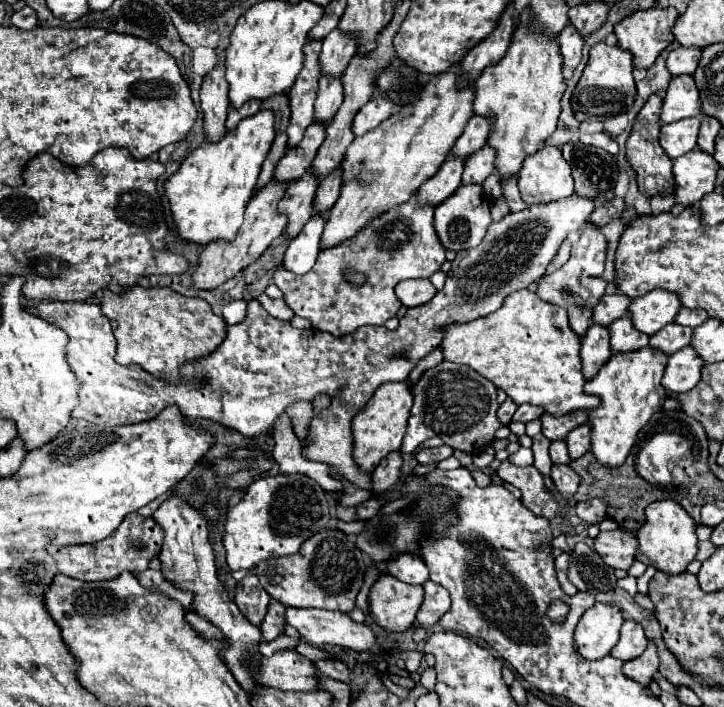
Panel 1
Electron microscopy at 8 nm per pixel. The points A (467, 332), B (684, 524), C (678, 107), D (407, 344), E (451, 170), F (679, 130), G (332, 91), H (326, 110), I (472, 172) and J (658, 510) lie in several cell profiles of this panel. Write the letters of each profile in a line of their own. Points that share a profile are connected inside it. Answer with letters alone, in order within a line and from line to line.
A
B J
C
D
E
F
G H
I

